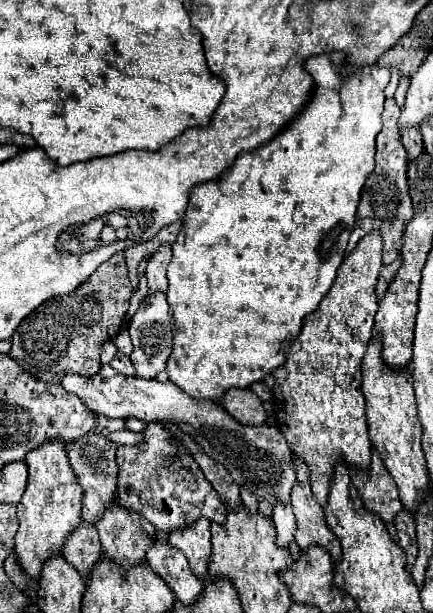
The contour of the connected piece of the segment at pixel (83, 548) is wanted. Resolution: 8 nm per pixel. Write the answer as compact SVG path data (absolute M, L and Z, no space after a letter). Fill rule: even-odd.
M79 523L79 527L71 533L71 537L63 545L63 557L87 579L93 565L101 559L101 543L97 537L97 529L89 527L89 523Z

